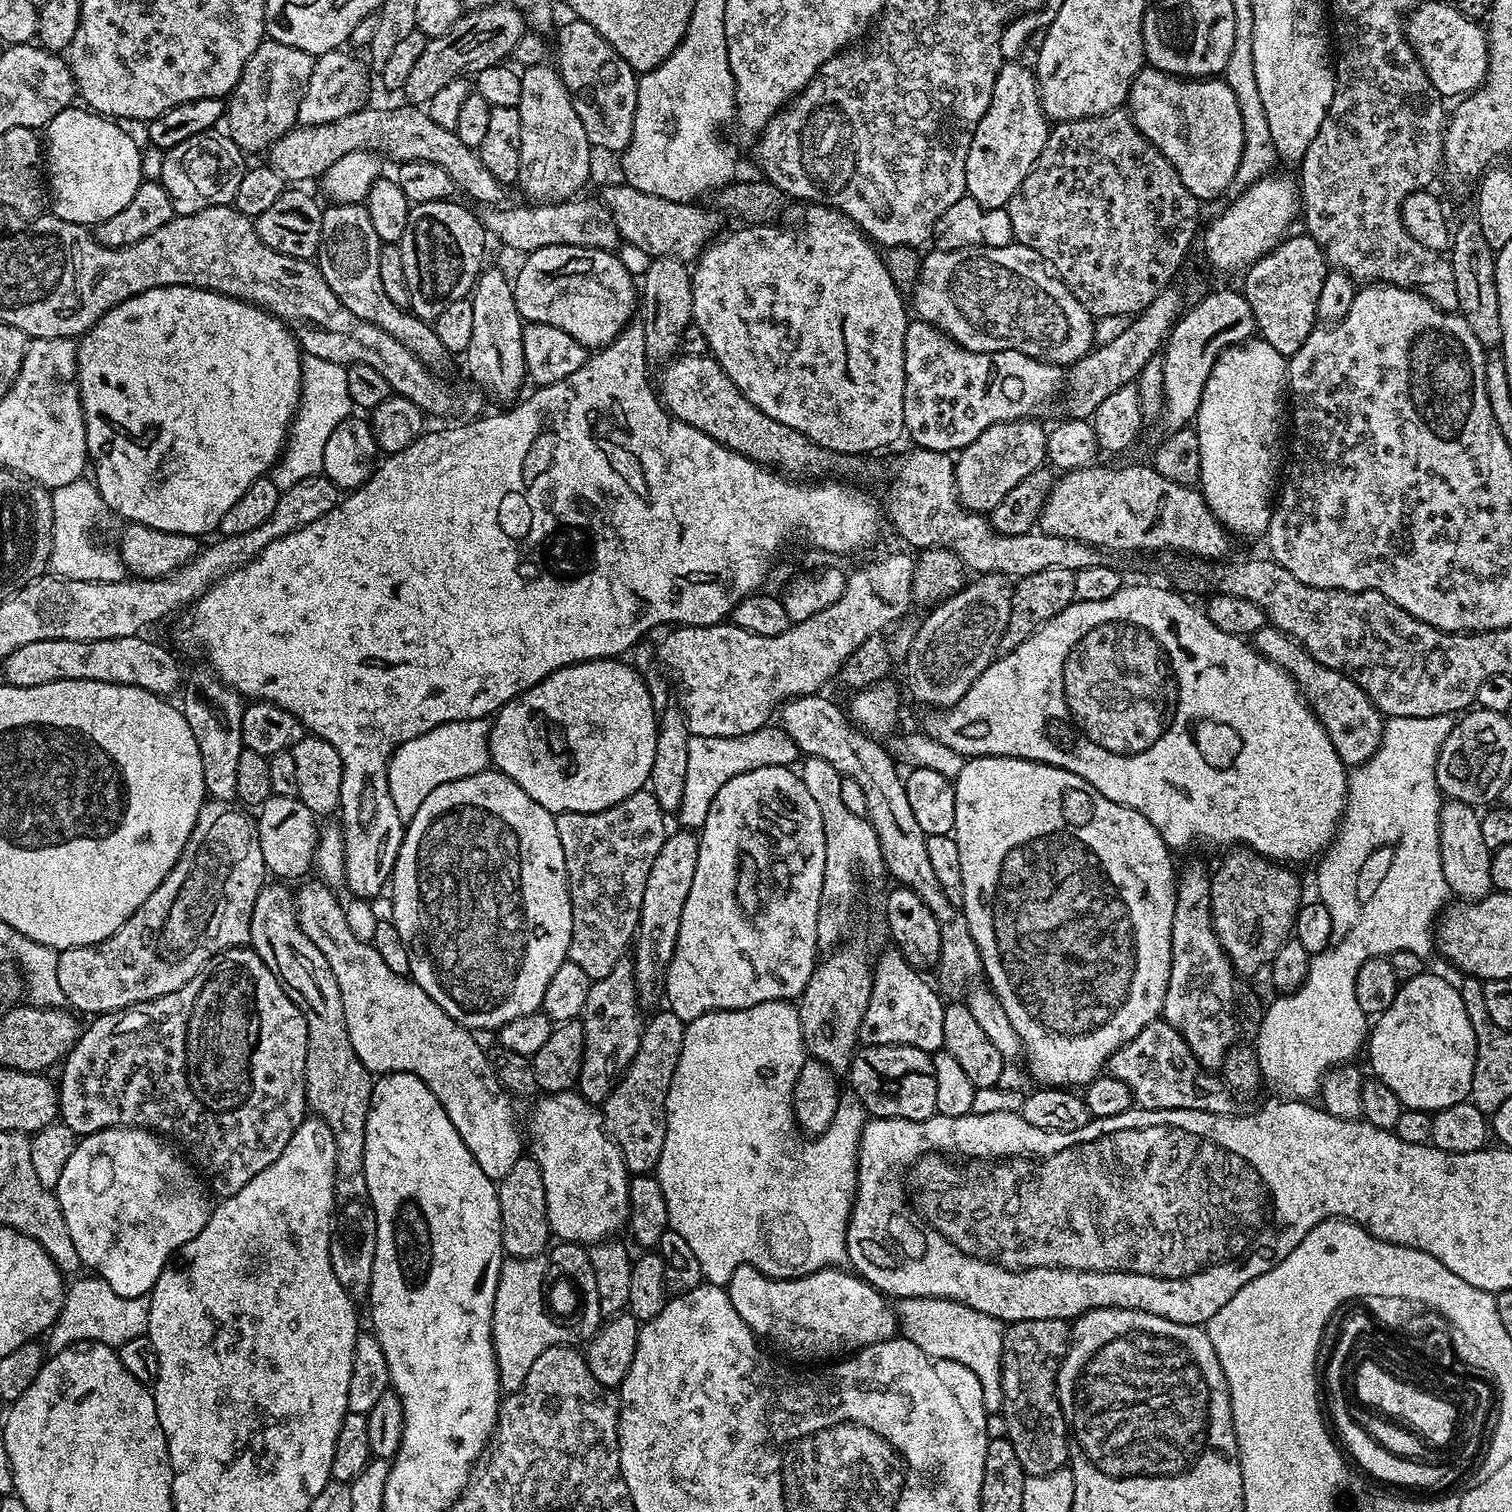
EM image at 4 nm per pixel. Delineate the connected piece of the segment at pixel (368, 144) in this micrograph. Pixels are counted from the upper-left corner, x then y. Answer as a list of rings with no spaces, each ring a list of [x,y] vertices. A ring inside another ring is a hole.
[[[365,106],[354,114],[350,114],[346,118],[338,118],[329,124],[305,124],[291,128],[282,138],[278,138],[278,142],[274,142],[271,148],[267,149],[266,163],[274,170],[278,170],[278,174],[282,174],[285,182],[300,182],[296,180],[315,181],[326,170],[330,170],[330,166],[334,166],[334,162],[338,162],[338,158],[343,158],[344,155],[350,154],[354,150],[375,152],[384,158],[389,156],[390,159],[396,160],[395,162],[406,160],[434,162],[434,166],[442,166],[442,170],[446,170],[446,174],[450,174],[457,189],[461,193],[464,191],[470,199],[477,200],[480,204],[492,204],[488,206],[499,205],[501,203],[499,200],[506,192],[505,185],[496,180],[494,174],[490,174],[490,170],[486,170],[486,162],[482,162],[479,151],[466,146],[466,142],[462,142],[462,138],[458,138],[455,131],[446,130],[446,126],[438,126],[438,122],[434,122],[434,118],[430,118],[423,107],[403,107],[371,108],[371,106]]]

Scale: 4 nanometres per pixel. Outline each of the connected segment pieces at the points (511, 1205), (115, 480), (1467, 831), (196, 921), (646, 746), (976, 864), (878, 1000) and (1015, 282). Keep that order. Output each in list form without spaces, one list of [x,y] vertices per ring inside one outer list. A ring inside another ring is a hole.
[[[525,1154],[508,1168],[508,1173],[498,1180],[498,1202],[502,1214],[502,1242],[509,1257],[521,1260],[539,1256],[549,1247],[550,1233],[546,1214],[546,1186],[539,1162]]]
[[[172,284],[168,288],[146,290],[134,298],[126,298],[126,302],[122,302],[118,306],[114,306],[106,314],[102,314],[99,322],[89,332],[85,332],[83,336],[79,337],[76,345],[76,379],[80,386],[80,401],[82,402],[84,421],[86,422],[86,446],[88,447],[90,468],[91,471],[92,468],[96,471],[94,483],[96,489],[100,492],[100,496],[104,499],[105,509],[109,513],[117,512],[122,518],[121,521],[150,526],[154,530],[166,530],[174,534],[186,534],[197,538],[204,538],[207,532],[215,533],[222,522],[222,514],[226,514],[226,510],[230,510],[230,506],[234,506],[234,502],[238,502],[238,498],[242,498],[242,494],[246,494],[250,482],[254,482],[259,476],[265,475],[269,470],[275,468],[277,460],[280,459],[283,453],[284,445],[288,443],[288,433],[292,426],[292,419],[296,417],[296,408],[300,404],[301,359],[302,349],[296,337],[271,312],[260,308],[257,304],[247,304],[245,300],[239,300],[233,296],[223,296],[220,292],[212,292],[208,288],[184,288],[181,284]]]
[[[1448,800],[1440,809],[1442,874],[1446,874],[1449,893],[1464,902],[1481,900],[1493,891],[1490,878],[1493,849],[1482,842],[1481,819],[1481,813],[1473,805],[1460,804],[1457,800]]]
[[[205,799],[202,810],[198,810],[198,822],[194,826],[194,830],[178,858],[178,862],[174,862],[170,874],[158,886],[158,890],[154,890],[154,894],[150,894],[150,898],[146,898],[146,902],[142,902],[142,906],[138,906],[136,913],[117,932],[110,934],[110,938],[106,938],[97,944],[66,948],[59,953],[58,986],[62,986],[62,994],[65,1001],[77,1013],[92,1012],[91,1014],[103,1014],[105,1012],[118,1012],[121,1008],[129,1008],[135,1004],[141,1004],[147,1000],[170,994],[182,986],[186,986],[186,982],[190,982],[190,978],[194,978],[194,974],[198,974],[198,970],[202,970],[202,966],[206,966],[206,962],[210,962],[210,958],[214,958],[218,953],[226,951],[227,948],[243,948],[249,943],[250,922],[254,914],[254,902],[258,898],[260,891],[264,889],[266,869],[264,859],[262,858],[262,846],[258,842],[256,820],[253,817],[248,817],[243,811],[247,812],[243,807],[227,800]]]
[[[613,658],[611,660],[587,660],[581,664],[567,664],[557,672],[552,672],[545,680],[535,684],[533,688],[521,692],[509,704],[500,707],[499,712],[495,713],[488,730],[488,755],[495,771],[506,774],[511,780],[518,782],[518,786],[522,786],[522,790],[526,790],[526,794],[530,794],[530,798],[534,798],[534,802],[538,802],[538,806],[542,806],[553,814],[601,812],[626,798],[630,798],[635,792],[645,791],[650,778],[650,770],[654,766],[658,708],[656,712],[656,704],[652,701],[652,692],[648,689],[647,682],[630,665],[623,664],[624,662],[623,659]]]
[[[973,756],[965,759],[962,770],[954,778],[954,824],[952,832],[958,846],[958,862],[962,866],[964,887],[963,910],[970,934],[980,951],[987,987],[1002,1002],[1002,1010],[1010,1018],[1010,1026],[1020,1035],[1023,1055],[1028,1055],[1028,1068],[1040,1086],[1087,1086],[1105,1071],[1108,1059],[1134,1034],[1154,1022],[1164,1010],[1166,986],[1170,982],[1172,961],[1172,927],[1176,905],[1177,869],[1172,869],[1168,843],[1154,830],[1150,818],[1130,806],[1110,802],[1086,783],[1078,774],[1065,768],[1040,764],[1013,756]]]
[[[895,946],[874,960],[872,993],[866,1014],[860,1023],[859,1043],[867,1046],[914,1046],[918,1050],[935,1054],[944,1047],[942,1014],[945,1001],[923,980],[921,973]]]
[[[1011,243],[997,248],[966,248],[966,249],[946,249],[933,250],[929,256],[925,255],[920,262],[920,276],[915,282],[914,293],[916,297],[911,297],[910,304],[914,309],[915,315],[926,321],[928,324],[935,324],[940,331],[945,332],[955,344],[961,344],[966,350],[971,352],[1000,352],[1003,348],[1013,348],[1022,354],[1032,356],[1035,360],[1045,360],[1048,364],[1058,364],[1061,366],[1071,366],[1077,360],[1082,359],[1087,352],[1092,351],[1096,339],[1096,330],[1094,327],[1094,317],[1088,313],[1086,306],[1074,298],[1074,294],[1066,285],[1060,281],[1060,277],[1053,274],[1042,263],[1040,255],[1034,250],[1030,250],[1025,244]]]

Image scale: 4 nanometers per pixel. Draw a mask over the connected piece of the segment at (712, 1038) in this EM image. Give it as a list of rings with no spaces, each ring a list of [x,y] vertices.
[[[771,1000],[770,1002],[762,1002],[758,1006],[750,1006],[742,1010],[734,1010],[733,1012],[707,1012],[702,1014],[696,1020],[687,1021],[684,1030],[684,1041],[682,1042],[682,1054],[678,1058],[678,1066],[674,1070],[674,1078],[670,1082],[670,1090],[666,1094],[666,1142],[662,1142],[662,1154],[660,1160],[656,1163],[654,1175],[656,1180],[662,1186],[662,1194],[666,1194],[666,1210],[668,1211],[668,1226],[671,1231],[682,1234],[682,1238],[686,1238],[686,1242],[690,1246],[690,1250],[694,1250],[694,1254],[698,1258],[698,1266],[702,1266],[702,1274],[704,1280],[709,1284],[719,1284],[726,1286],[730,1282],[730,1278],[734,1274],[734,1270],[743,1264],[754,1266],[760,1272],[764,1272],[768,1276],[777,1276],[780,1280],[789,1280],[790,1278],[804,1277],[806,1274],[817,1272],[820,1269],[828,1267],[841,1267],[845,1265],[848,1259],[848,1247],[846,1246],[846,1230],[848,1229],[848,1218],[852,1210],[852,1203],[855,1200],[856,1193],[856,1152],[859,1148],[860,1136],[864,1130],[866,1123],[866,1113],[863,1104],[855,1093],[845,1093],[839,1102],[838,1108],[834,1112],[834,1117],[830,1120],[830,1125],[822,1133],[822,1135],[808,1140],[806,1144],[800,1141],[801,1135],[796,1126],[794,1118],[791,1114],[792,1110],[792,1091],[794,1090],[794,1082],[800,1073],[800,1067],[804,1065],[806,1059],[806,1049],[804,1039],[802,1038],[802,1030],[800,1029],[800,1010],[795,1003],[786,1000]]]

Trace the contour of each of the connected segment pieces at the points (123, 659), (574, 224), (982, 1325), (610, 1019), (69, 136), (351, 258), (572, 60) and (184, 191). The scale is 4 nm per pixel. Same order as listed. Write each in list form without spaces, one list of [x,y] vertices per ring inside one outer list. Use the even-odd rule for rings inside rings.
[[[147,635],[127,636],[126,638],[106,638],[105,640],[67,640],[66,638],[46,638],[42,642],[26,642],[26,646],[18,646],[14,654],[2,661],[3,679],[13,688],[29,688],[30,686],[46,686],[50,682],[63,680],[93,680],[94,682],[110,682],[122,686],[138,686],[142,690],[150,690],[156,695],[167,697],[181,687],[180,668],[176,660],[160,644],[147,640]]]
[[[599,199],[562,200],[551,204],[528,206],[532,208],[504,208],[492,210],[482,223],[489,233],[492,232],[508,248],[517,248],[520,254],[538,250],[542,246],[582,246],[583,248],[615,249],[621,243],[620,231],[608,213],[607,207]]]
[[[905,1296],[895,1305],[894,1311],[903,1339],[914,1342],[914,1346],[918,1346],[927,1356],[932,1357],[933,1361],[949,1360],[950,1363],[961,1364],[966,1371],[973,1372],[977,1382],[980,1383],[980,1396],[985,1404],[983,1407],[992,1414],[1001,1411],[1004,1391],[1000,1388],[1000,1363],[1005,1325],[998,1318],[982,1314],[958,1300],[940,1300],[937,1296]]]
[[[631,959],[619,960],[606,978],[593,980],[586,994],[586,1006],[578,1017],[584,1025],[584,1053],[578,1091],[584,1099],[597,1106],[614,1090],[617,1080],[630,1066],[640,1045],[642,1005],[636,990],[636,969]]]
[[[84,106],[63,108],[48,121],[42,136],[46,141],[46,184],[50,189],[51,215],[66,222],[95,226],[118,214],[134,198],[142,183],[142,148],[124,128],[127,127]]]
[[[329,203],[322,214],[322,238],[316,255],[326,286],[338,294],[338,302],[342,302],[346,310],[358,314],[362,322],[370,322],[378,326],[378,330],[386,330],[386,334],[398,338],[398,342],[402,342],[402,346],[406,346],[406,350],[410,350],[410,354],[418,357],[423,364],[433,370],[446,367],[450,354],[438,339],[435,327],[429,321],[412,315],[408,308],[400,308],[390,302],[378,271],[381,243],[382,234],[364,204]]]
[[[575,18],[569,21],[569,24],[561,26],[560,33],[559,28],[555,33],[556,44],[554,40],[554,60],[556,56],[555,63],[562,82],[570,94],[574,110],[578,110],[578,118],[582,118],[582,127],[586,130],[586,138],[592,143],[593,149],[623,153],[634,134],[638,73],[628,65],[626,58],[622,58],[622,54],[618,54],[618,50],[614,50],[614,46],[610,46],[610,42],[606,42],[606,38],[602,38],[602,34],[598,34],[598,30],[594,30],[594,26]]]
[[[220,130],[194,134],[194,138],[186,138],[186,142],[167,149],[159,182],[166,194],[170,194],[173,213],[189,216],[210,206],[231,205],[238,194],[238,182],[242,182],[246,171],[244,160],[245,153]]]

